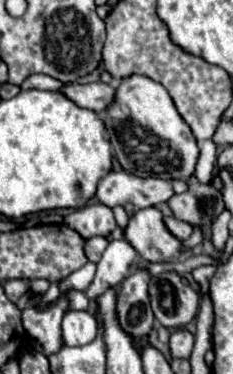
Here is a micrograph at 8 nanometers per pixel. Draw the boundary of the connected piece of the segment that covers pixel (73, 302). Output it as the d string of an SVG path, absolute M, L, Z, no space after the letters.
M69 289L63 293L65 297L69 297L69 309L67 311L85 311L89 307L89 299L85 297L83 291L75 291L75 289Z

